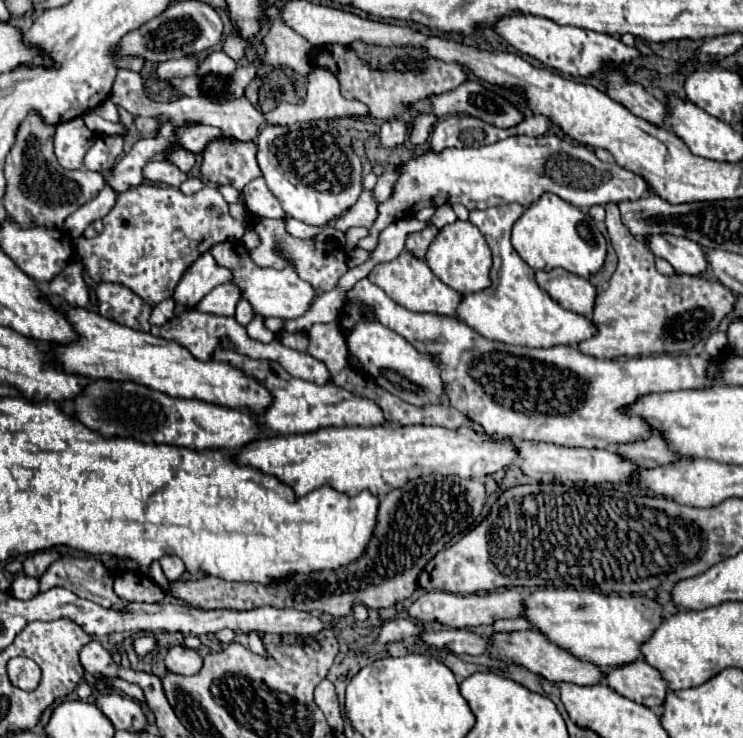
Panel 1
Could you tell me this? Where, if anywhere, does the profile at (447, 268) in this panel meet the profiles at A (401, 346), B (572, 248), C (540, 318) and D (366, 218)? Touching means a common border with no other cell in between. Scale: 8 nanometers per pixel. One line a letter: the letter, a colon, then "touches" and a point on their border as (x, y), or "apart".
A: apart
B: apart
C: touches (491, 258)
D: apart

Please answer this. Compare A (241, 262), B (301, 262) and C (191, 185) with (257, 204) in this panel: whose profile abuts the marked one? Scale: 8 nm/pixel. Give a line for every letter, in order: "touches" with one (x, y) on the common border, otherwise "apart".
A: apart
B: touches (267, 217)
C: apart

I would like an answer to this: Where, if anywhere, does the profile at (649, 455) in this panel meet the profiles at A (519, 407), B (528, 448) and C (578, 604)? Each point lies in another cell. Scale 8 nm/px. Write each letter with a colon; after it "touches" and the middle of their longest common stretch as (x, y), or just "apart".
A: touches (636, 440)
B: touches (627, 458)
C: apart

